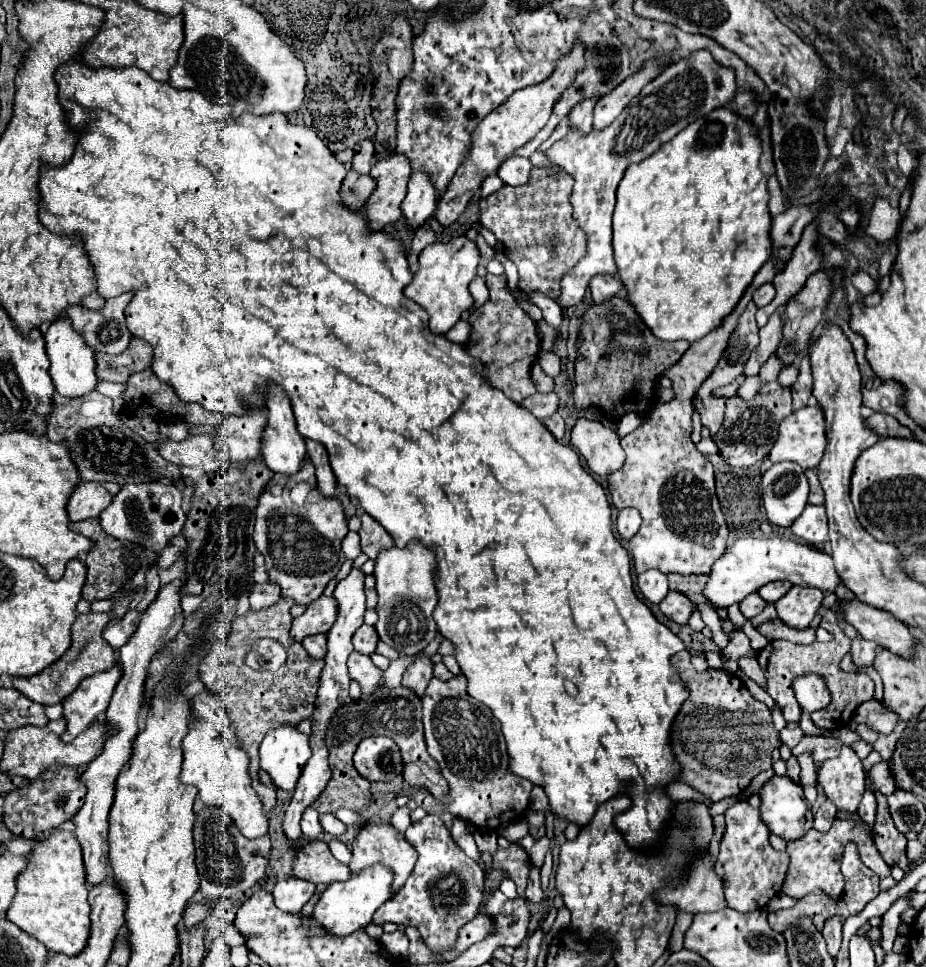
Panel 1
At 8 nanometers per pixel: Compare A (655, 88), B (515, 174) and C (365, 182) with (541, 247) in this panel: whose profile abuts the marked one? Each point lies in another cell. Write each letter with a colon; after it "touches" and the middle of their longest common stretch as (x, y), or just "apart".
A: touches (587, 243)
B: touches (521, 184)
C: apart

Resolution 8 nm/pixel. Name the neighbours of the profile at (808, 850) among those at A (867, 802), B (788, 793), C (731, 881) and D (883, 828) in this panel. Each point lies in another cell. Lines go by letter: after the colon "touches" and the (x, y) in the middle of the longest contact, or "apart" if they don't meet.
A: touches (863, 820)
B: touches (801, 837)
C: touches (787, 869)
D: touches (878, 849)

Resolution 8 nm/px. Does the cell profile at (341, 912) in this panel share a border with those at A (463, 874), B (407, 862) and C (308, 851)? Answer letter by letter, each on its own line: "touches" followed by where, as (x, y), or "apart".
A: touches (379, 907)
B: touches (382, 864)
C: touches (340, 881)

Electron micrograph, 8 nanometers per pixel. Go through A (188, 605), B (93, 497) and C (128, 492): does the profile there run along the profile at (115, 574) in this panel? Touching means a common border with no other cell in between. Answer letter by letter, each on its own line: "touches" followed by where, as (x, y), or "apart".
A: apart
B: touches (84, 519)
C: touches (111, 535)

